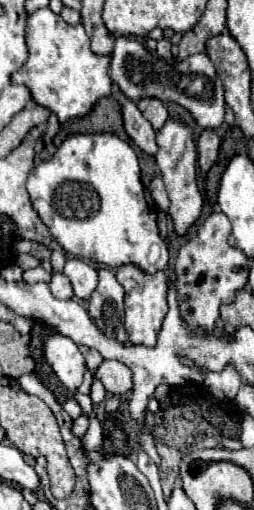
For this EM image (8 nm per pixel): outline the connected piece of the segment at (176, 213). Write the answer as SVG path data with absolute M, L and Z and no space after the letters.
M171 118L157 132L157 144L159 144L159 152L155 158L157 158L157 166L161 170L161 176L165 180L165 188L167 188L169 200L171 200L169 214L173 218L175 232L179 236L183 236L189 230L189 226L199 218L201 206L203 206L203 198L197 188L197 150L193 144L191 128L183 122L179 122L177 118Z

